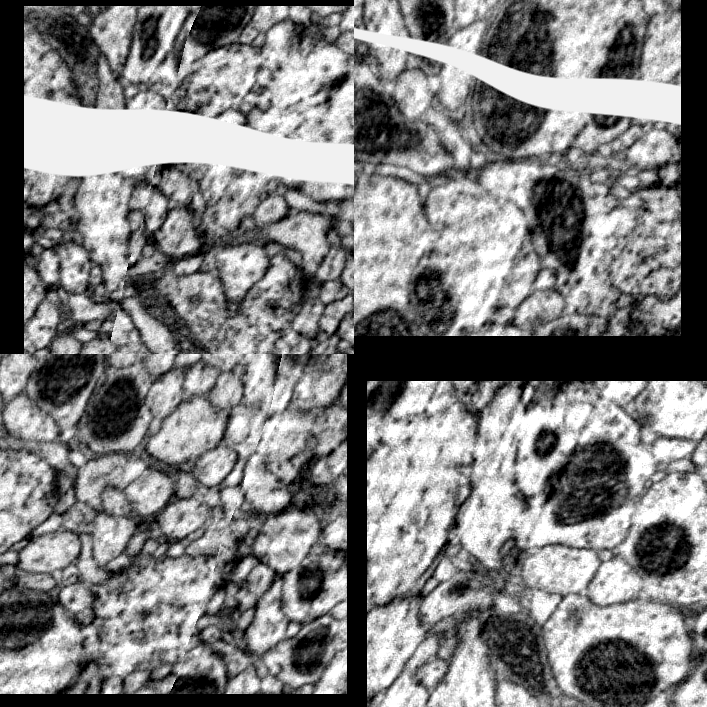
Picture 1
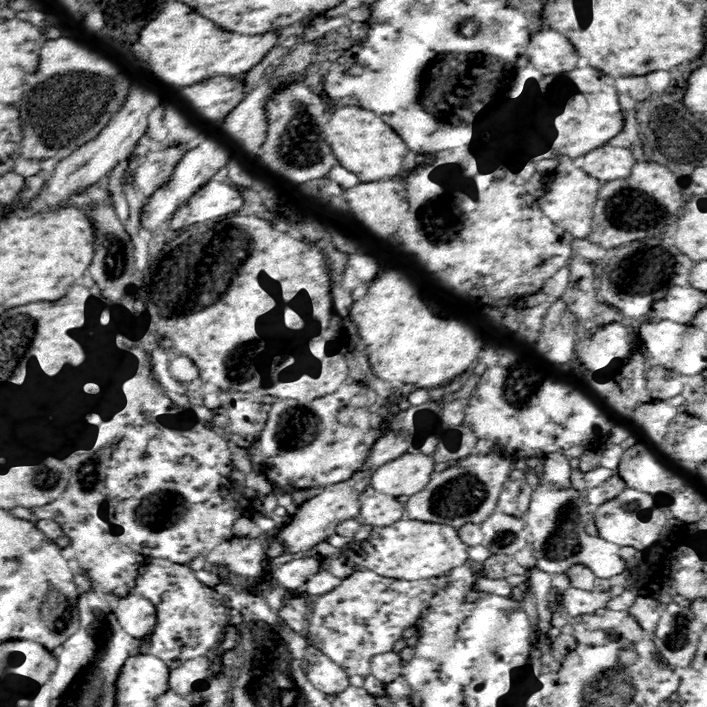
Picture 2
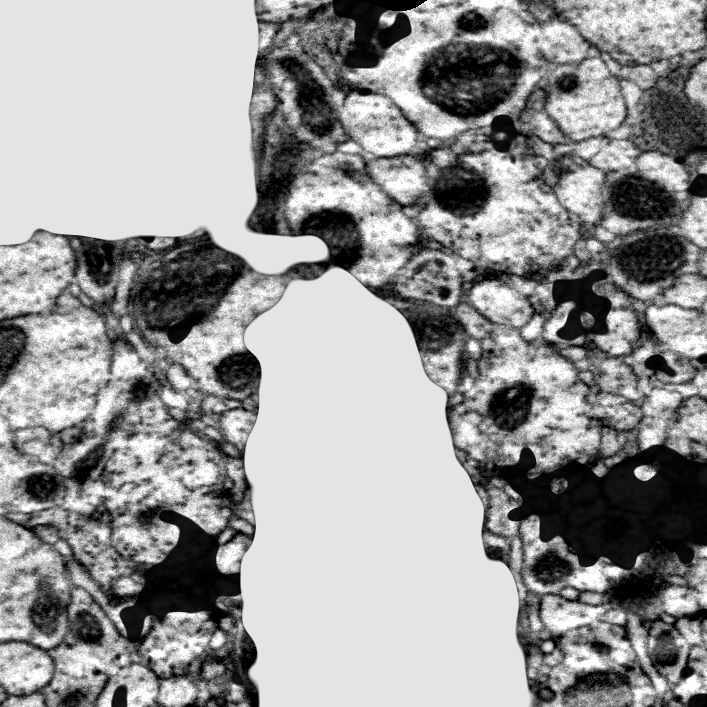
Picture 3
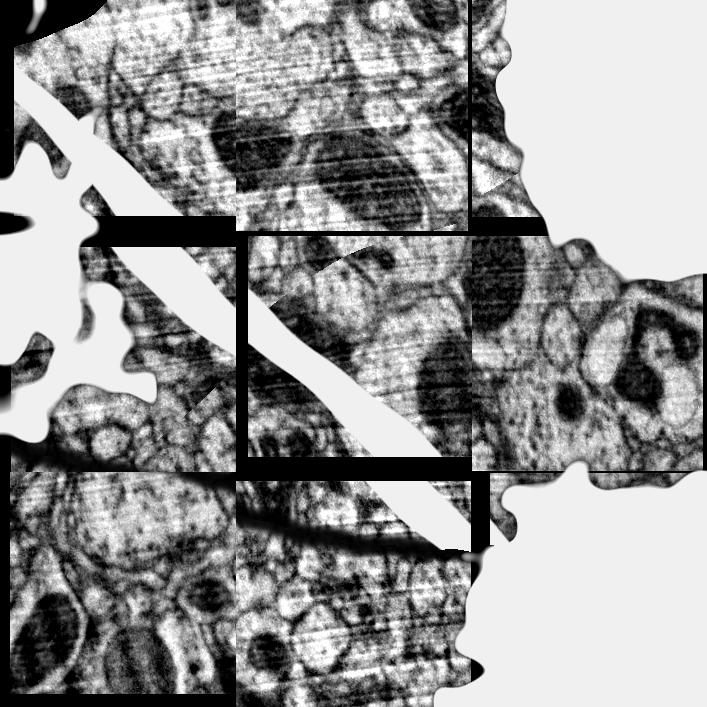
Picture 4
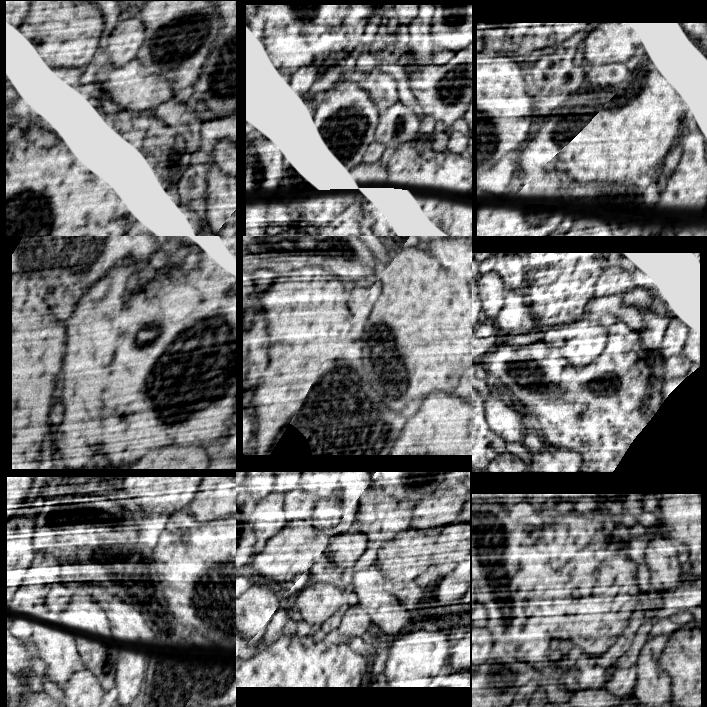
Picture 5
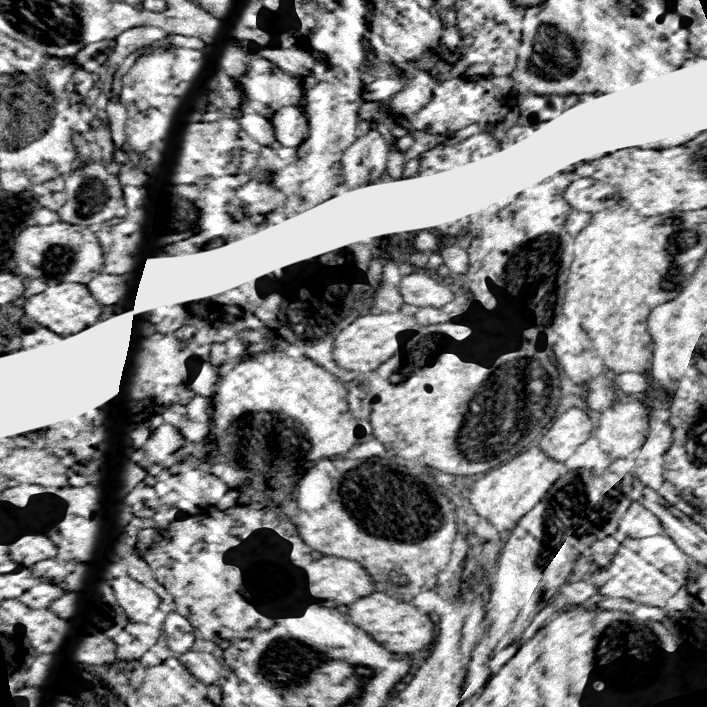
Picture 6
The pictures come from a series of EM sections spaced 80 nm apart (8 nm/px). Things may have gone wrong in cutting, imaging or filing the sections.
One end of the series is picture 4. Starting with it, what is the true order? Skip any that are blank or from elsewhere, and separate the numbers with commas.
4, 6, 1, 5, 3, 2

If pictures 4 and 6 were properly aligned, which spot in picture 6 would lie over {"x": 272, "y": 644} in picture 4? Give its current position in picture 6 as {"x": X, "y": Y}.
{"x": 66, "y": 263}

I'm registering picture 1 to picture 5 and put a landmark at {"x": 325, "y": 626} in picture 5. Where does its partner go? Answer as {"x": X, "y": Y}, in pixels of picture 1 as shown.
{"x": 187, "y": 540}

